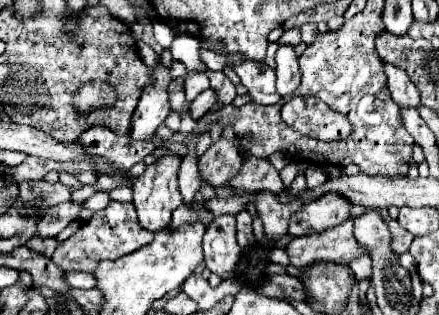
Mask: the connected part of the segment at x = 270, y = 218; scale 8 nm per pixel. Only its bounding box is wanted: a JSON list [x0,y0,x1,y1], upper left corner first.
[255,192,303,240]

